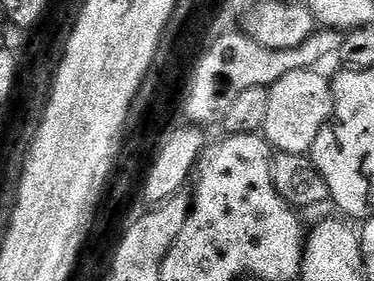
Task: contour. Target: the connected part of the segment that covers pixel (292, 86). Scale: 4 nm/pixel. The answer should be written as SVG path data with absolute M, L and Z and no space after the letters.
M296 69L271 85L268 113L264 116L261 134L275 152L309 155L320 129L331 122L334 113L334 88L318 69Z

